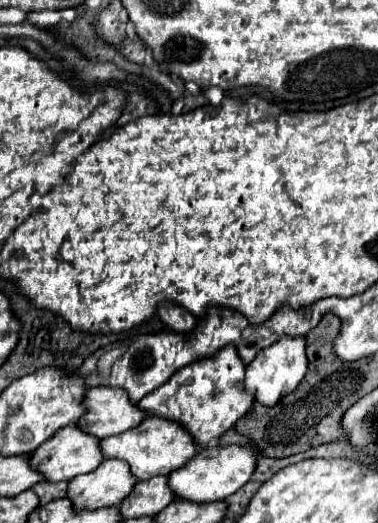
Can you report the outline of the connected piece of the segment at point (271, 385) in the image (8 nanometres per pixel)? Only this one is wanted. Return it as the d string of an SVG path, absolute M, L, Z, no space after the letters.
M283 337L277 341L277 345L271 345L269 349L261 349L257 357L247 365L245 375L245 387L255 389L255 401L261 405L275 405L279 399L289 395L299 381L307 373L307 355L305 355L305 339L303 337Z

